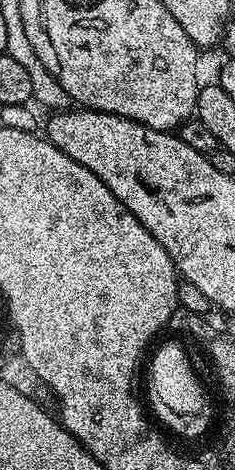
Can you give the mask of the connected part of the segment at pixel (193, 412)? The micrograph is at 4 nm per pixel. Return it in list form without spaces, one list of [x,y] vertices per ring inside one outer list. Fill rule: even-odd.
[[[175,340],[165,341],[154,352],[147,374],[149,402],[157,422],[159,420],[167,429],[189,440],[203,435],[211,422],[214,423],[211,400],[181,343]]]

